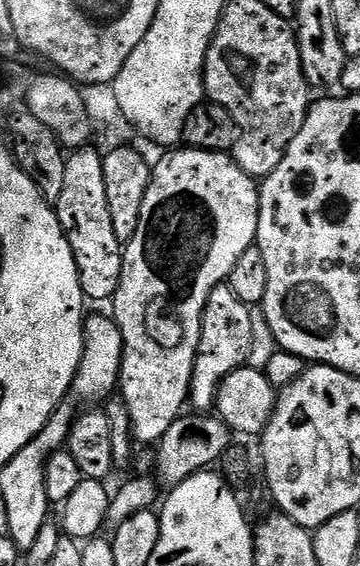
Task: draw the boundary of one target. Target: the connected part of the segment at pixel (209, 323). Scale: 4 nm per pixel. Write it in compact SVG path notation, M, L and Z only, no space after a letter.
M221 285L210 293L210 301L206 301L204 320L202 321L202 333L198 353L192 370L192 389L190 392L190 407L196 413L208 413L216 406L216 394L220 383L234 369L245 366L250 353L250 313L248 307L238 297L234 297L234 289Z

